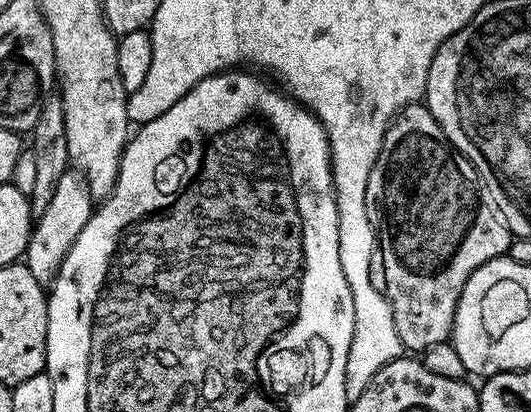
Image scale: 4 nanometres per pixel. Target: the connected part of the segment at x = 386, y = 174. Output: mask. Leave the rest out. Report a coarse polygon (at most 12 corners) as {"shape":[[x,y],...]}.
{"shape":[[422,102],[367,208],[411,353],[446,343],[509,221]]}

